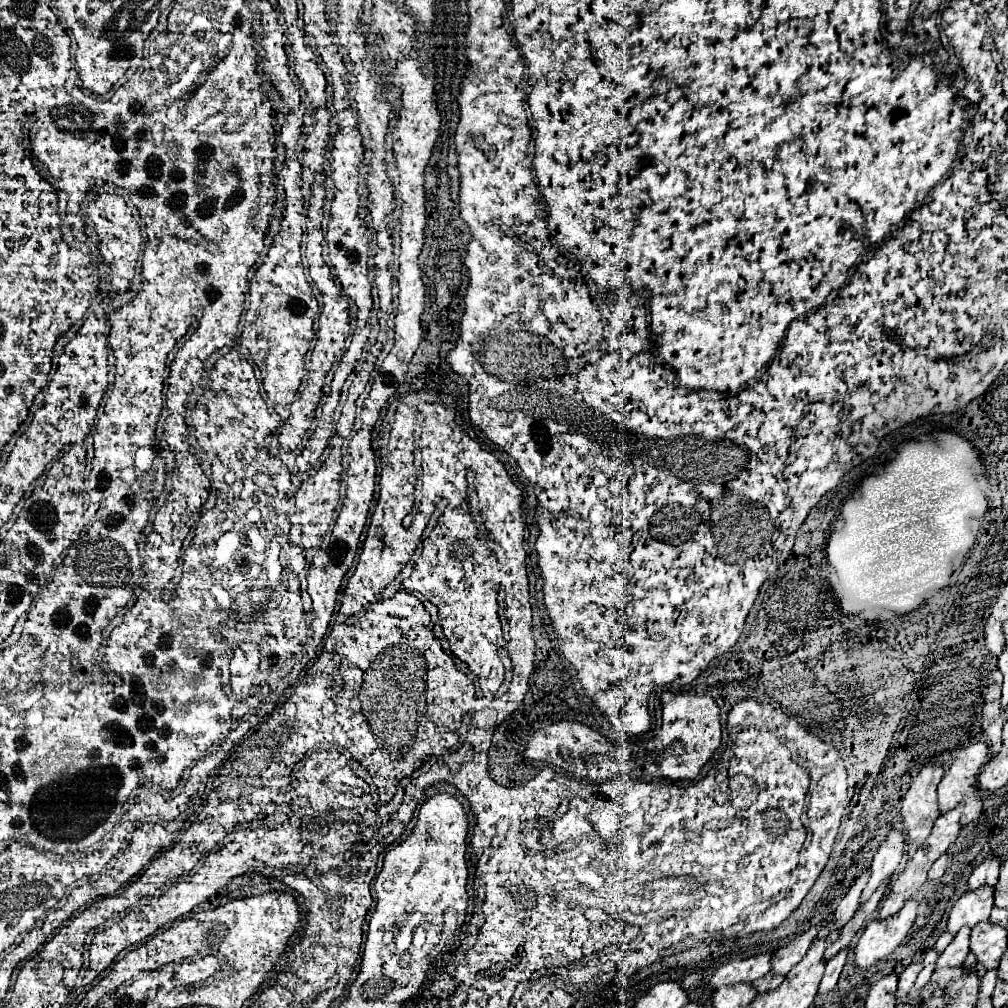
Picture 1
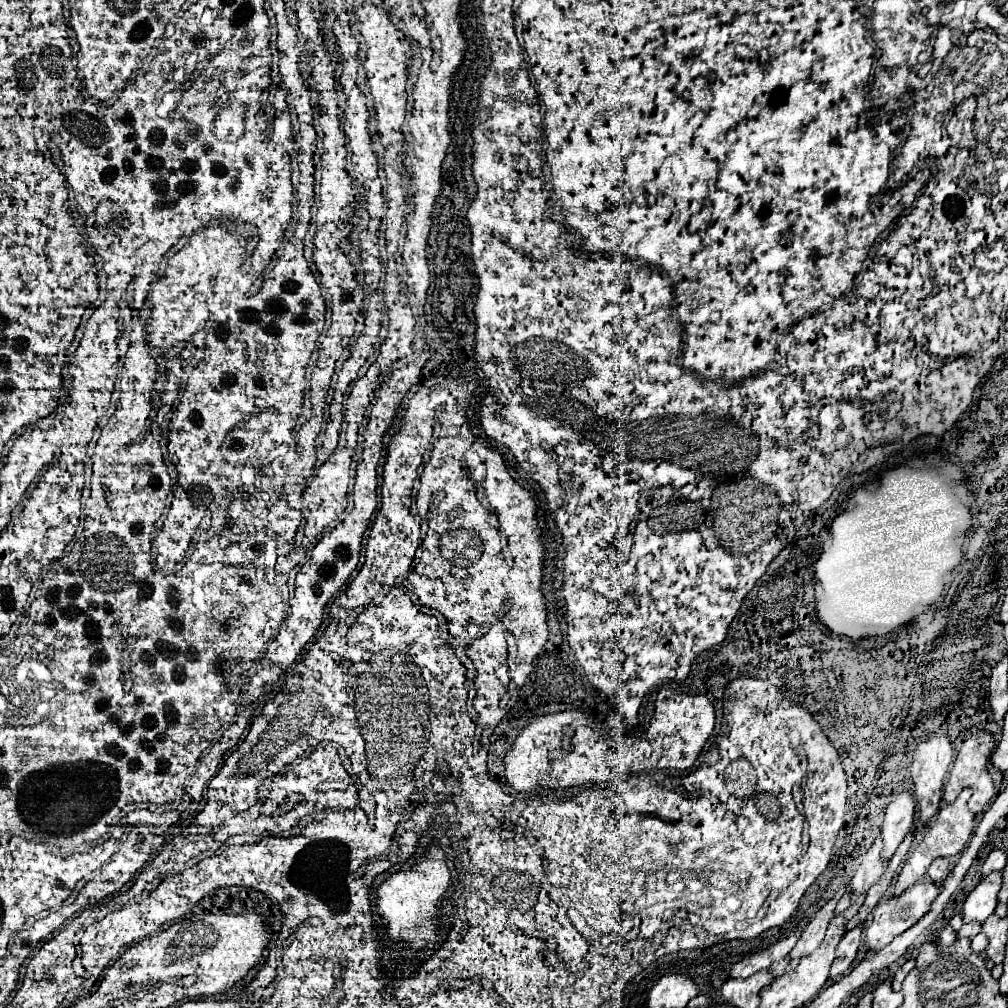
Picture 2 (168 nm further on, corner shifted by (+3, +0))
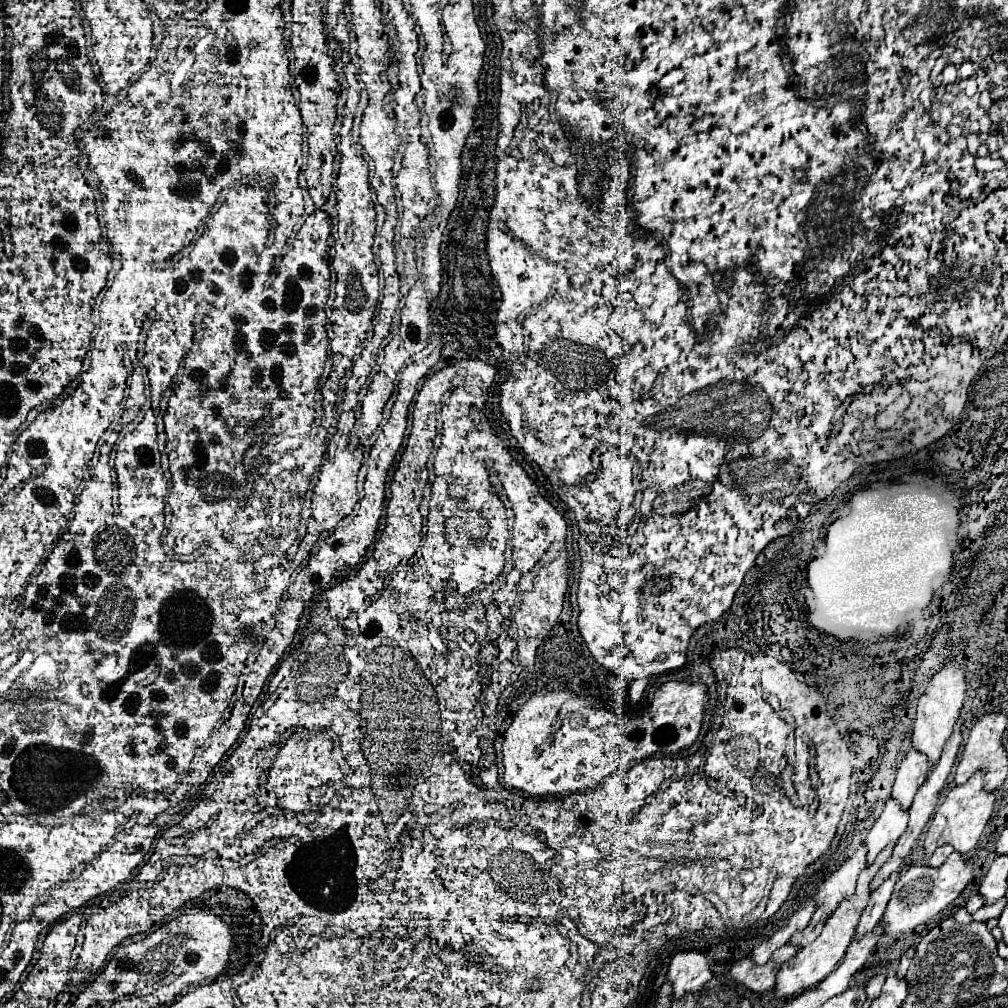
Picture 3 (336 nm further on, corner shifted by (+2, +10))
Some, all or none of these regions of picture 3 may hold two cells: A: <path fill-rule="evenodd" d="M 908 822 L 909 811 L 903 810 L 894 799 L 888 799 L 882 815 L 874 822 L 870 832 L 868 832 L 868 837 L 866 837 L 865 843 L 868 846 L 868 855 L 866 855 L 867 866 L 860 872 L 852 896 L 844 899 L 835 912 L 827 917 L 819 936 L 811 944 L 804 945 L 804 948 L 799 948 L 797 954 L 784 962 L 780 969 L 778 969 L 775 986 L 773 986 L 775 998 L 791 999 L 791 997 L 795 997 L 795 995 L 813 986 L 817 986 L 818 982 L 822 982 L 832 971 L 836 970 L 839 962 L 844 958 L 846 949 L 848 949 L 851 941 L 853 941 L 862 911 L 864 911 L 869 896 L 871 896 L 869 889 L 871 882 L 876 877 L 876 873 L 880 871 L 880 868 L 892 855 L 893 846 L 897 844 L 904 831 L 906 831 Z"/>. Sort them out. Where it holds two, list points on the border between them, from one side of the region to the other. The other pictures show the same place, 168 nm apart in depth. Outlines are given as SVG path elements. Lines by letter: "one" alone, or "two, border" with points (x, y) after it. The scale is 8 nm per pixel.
A: two, border (892, 847), (887, 846), (867, 865)

